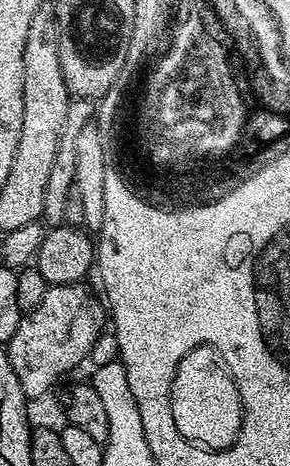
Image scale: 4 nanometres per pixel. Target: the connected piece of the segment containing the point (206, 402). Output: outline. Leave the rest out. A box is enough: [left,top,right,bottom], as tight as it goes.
[172,345,242,449]

